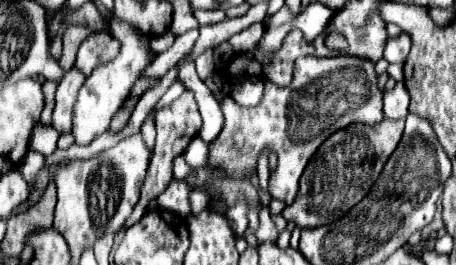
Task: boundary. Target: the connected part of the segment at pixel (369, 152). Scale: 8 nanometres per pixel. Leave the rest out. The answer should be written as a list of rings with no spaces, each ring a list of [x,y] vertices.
[[[382,120],[374,126],[352,124],[334,132],[316,156],[308,162],[304,176],[300,180],[300,192],[292,206],[288,206],[282,216],[296,222],[300,228],[314,228],[328,224],[338,216],[344,216],[356,202],[362,200],[362,192],[370,192],[378,174],[382,172],[386,160],[396,150],[404,130],[404,120]]]

